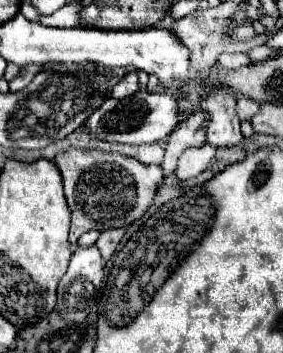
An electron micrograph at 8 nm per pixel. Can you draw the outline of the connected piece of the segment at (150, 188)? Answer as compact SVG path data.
M69 148L55 156L55 164L63 174L65 198L71 210L71 232L69 242L75 246L79 236L89 230L111 230L125 228L137 222L151 206L159 184L163 182L161 166L145 166L139 160L103 150Z

